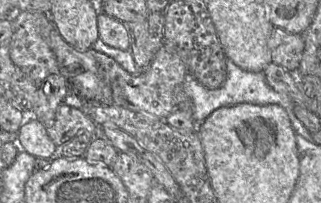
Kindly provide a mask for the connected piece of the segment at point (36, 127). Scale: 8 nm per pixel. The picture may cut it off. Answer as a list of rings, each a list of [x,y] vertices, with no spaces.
[[[29,120],[21,125],[17,133],[18,146],[35,158],[52,159],[58,154],[59,148],[50,139],[40,120]]]

